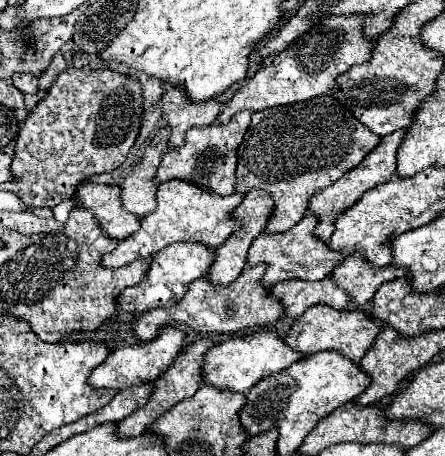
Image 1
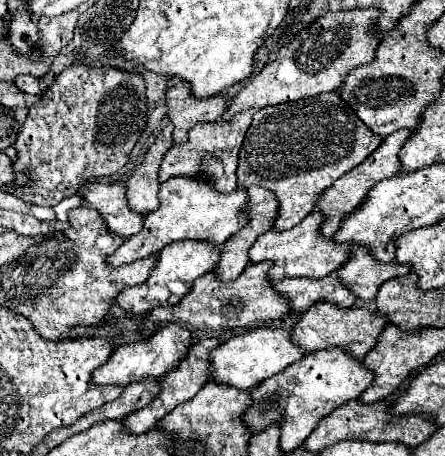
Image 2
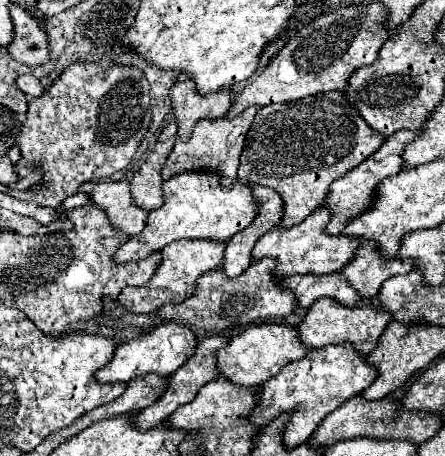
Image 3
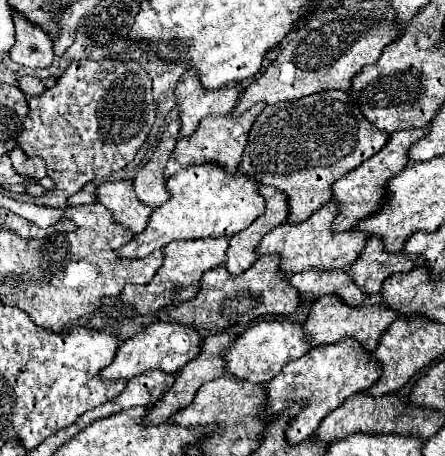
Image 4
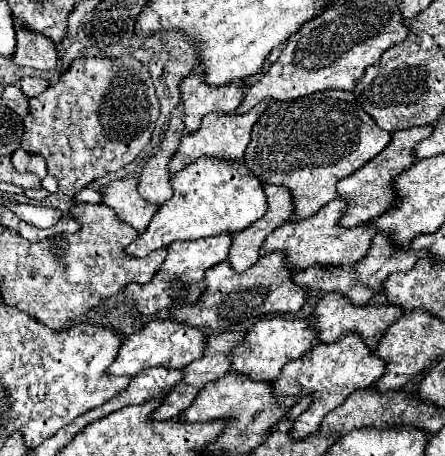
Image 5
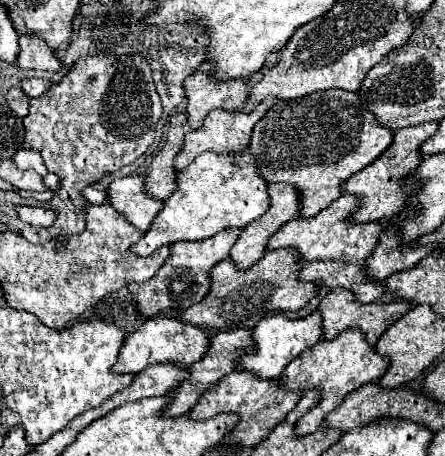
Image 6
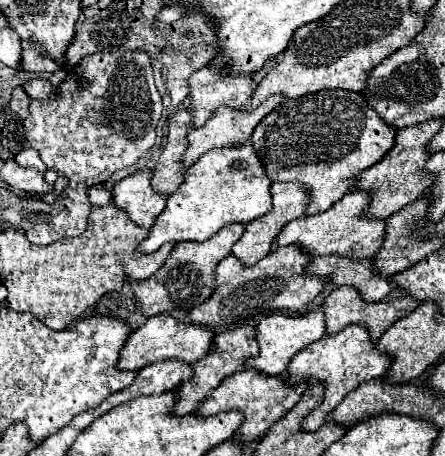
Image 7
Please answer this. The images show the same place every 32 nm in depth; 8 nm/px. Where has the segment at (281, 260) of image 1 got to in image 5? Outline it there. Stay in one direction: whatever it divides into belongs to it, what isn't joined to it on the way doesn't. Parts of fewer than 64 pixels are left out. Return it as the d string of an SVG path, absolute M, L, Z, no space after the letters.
M344 198L332 200L332 204L324 206L320 212L316 212L312 218L306 220L290 220L288 224L282 224L276 228L262 244L262 254L282 250L286 252L286 264L292 270L304 270L314 264L356 264L362 260L372 246L372 238L376 236L376 228L368 226L354 226L354 228L344 228L340 226L342 214L348 210L348 202Z

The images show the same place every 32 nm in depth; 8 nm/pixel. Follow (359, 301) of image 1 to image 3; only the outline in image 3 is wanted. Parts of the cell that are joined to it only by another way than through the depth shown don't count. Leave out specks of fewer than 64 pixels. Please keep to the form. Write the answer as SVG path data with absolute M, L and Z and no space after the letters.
M376 240L366 242L356 252L354 260L342 270L342 274L362 294L362 298L372 298L378 294L384 280L396 274L408 274L414 268L414 262L408 258L384 258L376 248Z

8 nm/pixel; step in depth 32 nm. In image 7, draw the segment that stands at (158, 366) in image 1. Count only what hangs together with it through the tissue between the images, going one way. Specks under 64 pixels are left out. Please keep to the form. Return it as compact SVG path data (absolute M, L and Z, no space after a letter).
M158 314L154 318L148 318L144 326L140 326L136 332L130 334L130 338L126 340L126 346L120 352L118 368L120 370L140 370L146 364L152 364L164 358L180 358L188 364L194 364L210 352L214 344L212 340L214 340L214 332L208 330L206 326L182 324L172 314Z

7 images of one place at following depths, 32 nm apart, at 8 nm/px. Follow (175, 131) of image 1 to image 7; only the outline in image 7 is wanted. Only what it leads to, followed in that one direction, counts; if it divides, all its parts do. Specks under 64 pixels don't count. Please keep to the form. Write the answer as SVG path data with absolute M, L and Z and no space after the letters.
M214 62L210 66L200 68L198 72L192 74L192 78L188 80L190 84L190 96L192 96L192 112L194 112L194 120L192 126L204 126L206 120L220 108L220 106L234 106L234 108L248 108L250 100L252 100L252 92L254 92L254 80L252 76L232 76L228 66L222 66L220 62Z

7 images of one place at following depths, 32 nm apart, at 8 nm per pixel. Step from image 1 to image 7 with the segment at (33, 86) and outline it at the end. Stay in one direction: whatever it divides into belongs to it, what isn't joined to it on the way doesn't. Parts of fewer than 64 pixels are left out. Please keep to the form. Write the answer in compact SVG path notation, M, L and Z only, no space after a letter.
M30 80L24 84L24 90L34 100L52 100L56 96L56 88L50 84L50 80Z

